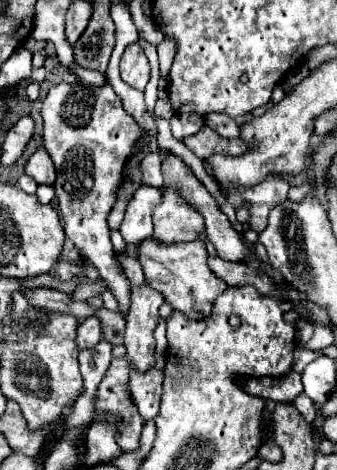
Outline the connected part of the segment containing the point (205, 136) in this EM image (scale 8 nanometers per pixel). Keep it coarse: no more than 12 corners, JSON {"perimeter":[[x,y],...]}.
{"perimeter":[[209,126],[181,142],[201,160],[213,152],[241,156],[245,144],[221,138]]}

